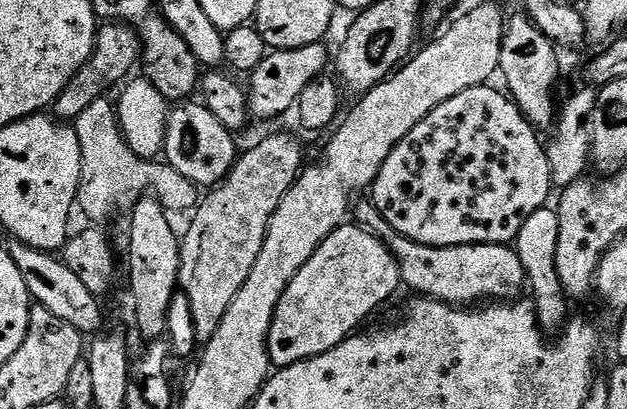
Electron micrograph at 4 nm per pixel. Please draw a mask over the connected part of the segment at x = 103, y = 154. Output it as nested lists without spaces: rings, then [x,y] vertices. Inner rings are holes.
[[[103,97],[96,100],[76,117],[74,128],[82,147],[84,176],[80,178],[77,206],[92,221],[102,225],[104,221],[122,212],[131,212],[133,206],[143,195],[153,193],[160,200],[164,209],[170,213],[193,212],[200,202],[199,186],[179,175],[172,165],[162,161],[153,161],[140,157],[129,147],[120,127],[119,114],[115,104]],[[176,212],[176,213],[175,213]]]

